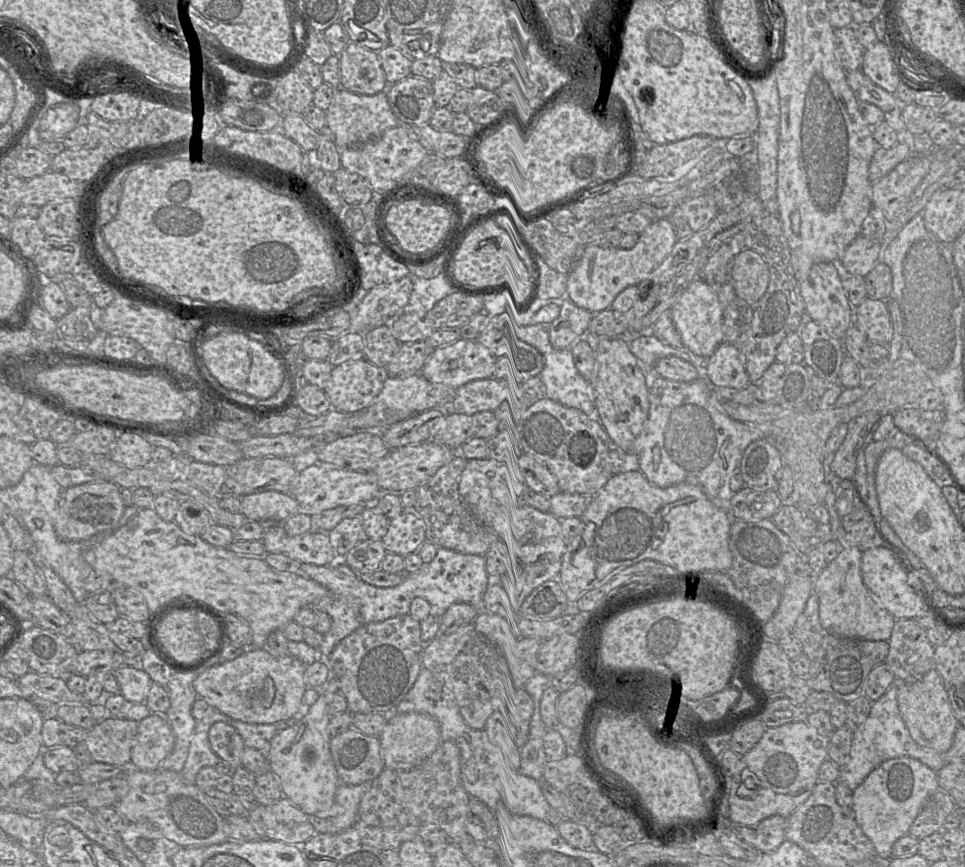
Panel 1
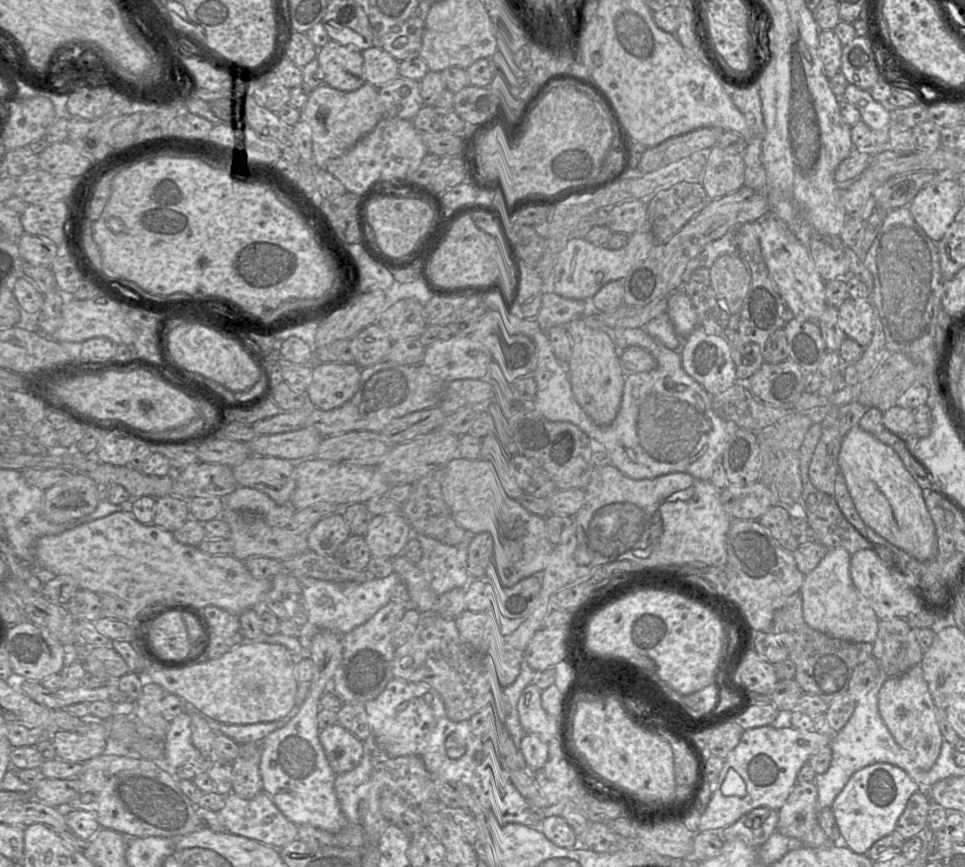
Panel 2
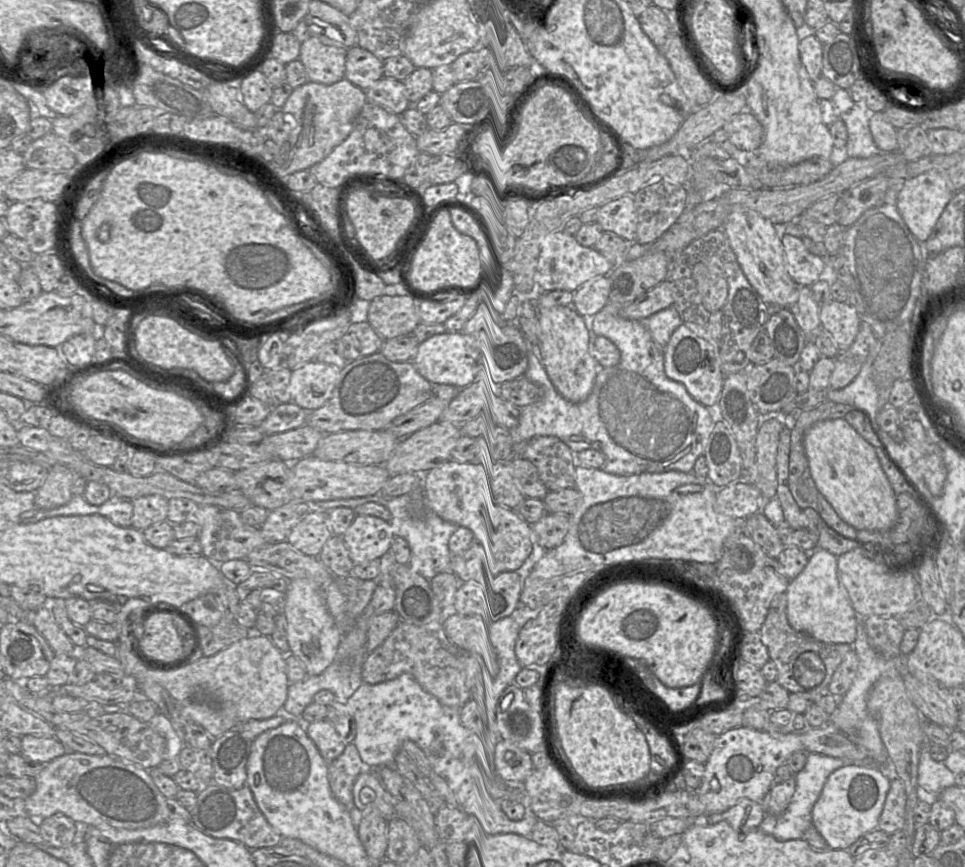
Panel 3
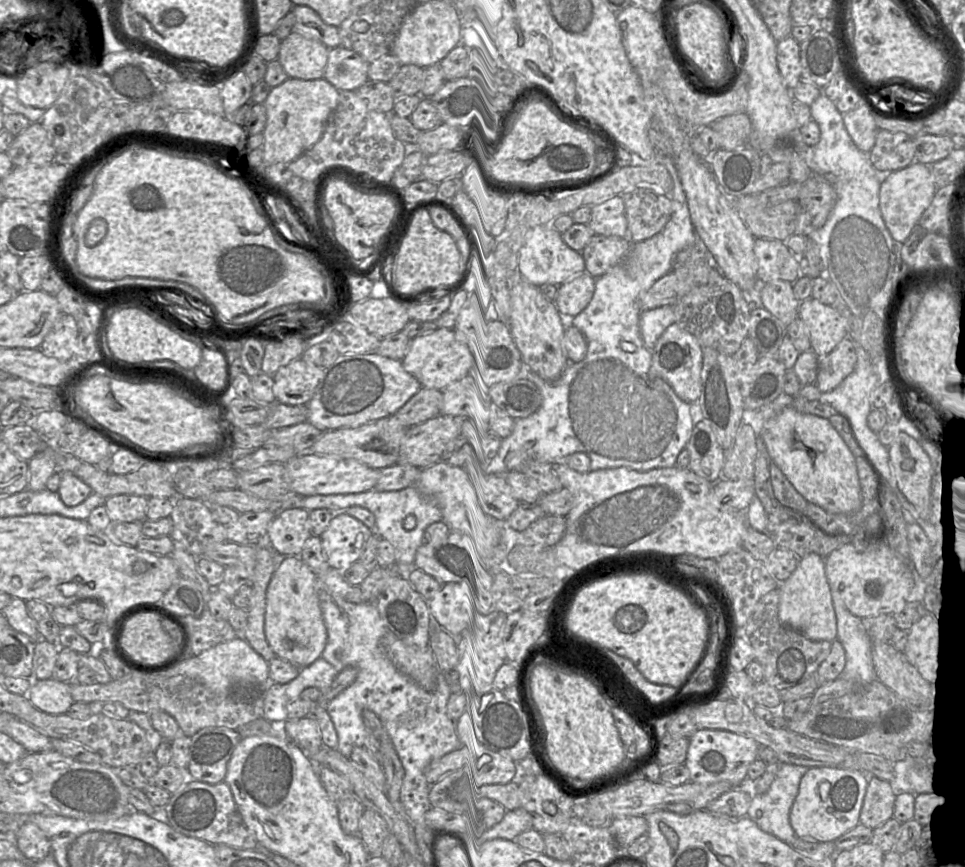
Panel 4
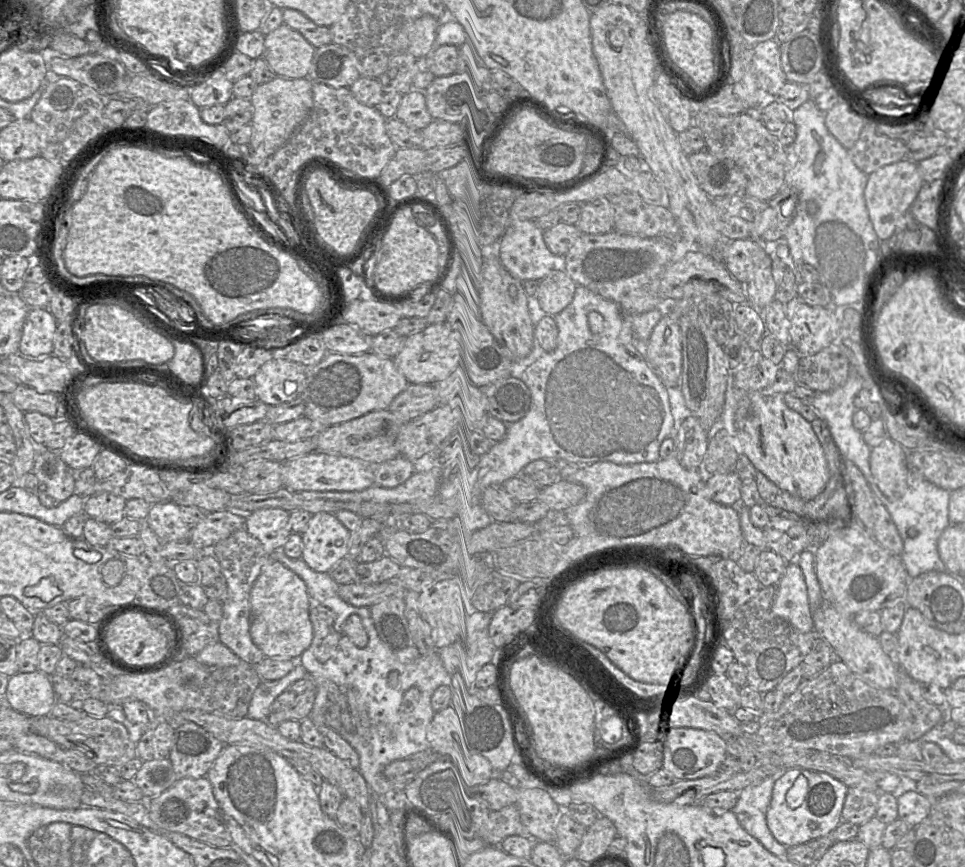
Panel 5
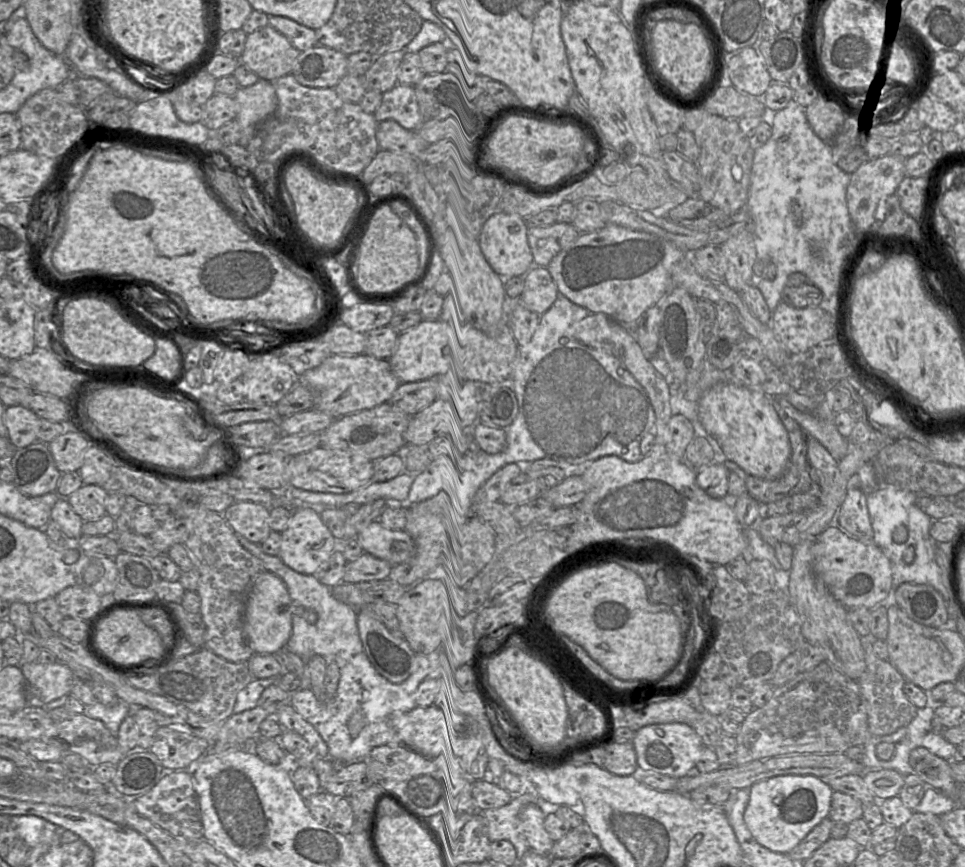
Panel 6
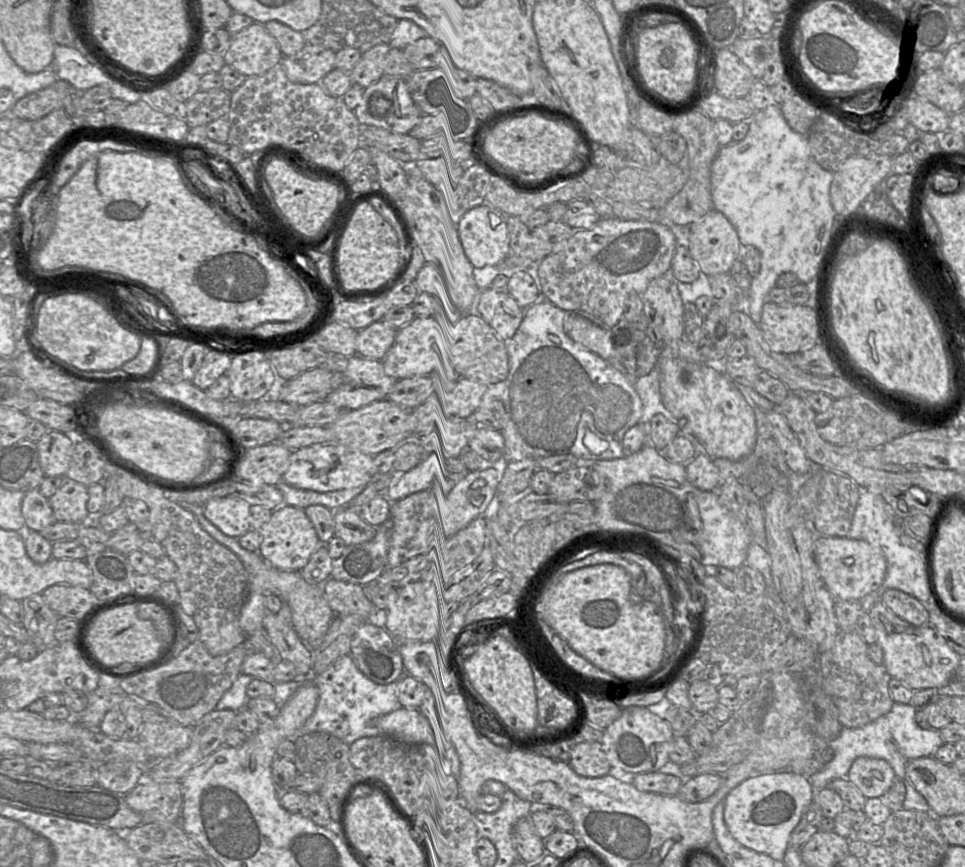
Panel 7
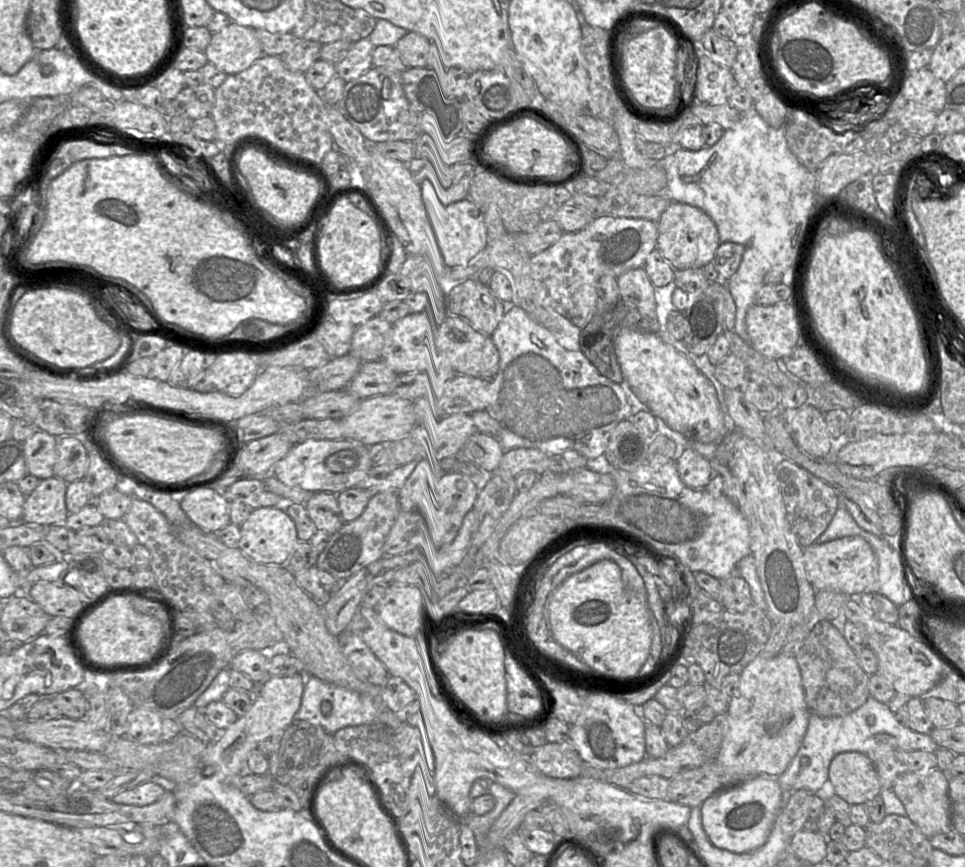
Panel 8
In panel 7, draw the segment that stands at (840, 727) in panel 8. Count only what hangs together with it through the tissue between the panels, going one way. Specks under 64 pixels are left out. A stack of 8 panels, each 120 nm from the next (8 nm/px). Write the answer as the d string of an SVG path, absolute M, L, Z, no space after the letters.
M895 703L886 715L858 728L843 728L837 737L828 743L833 752L832 759L824 767L808 775L814 791L829 787L829 784L839 778L846 778L853 761L859 757L869 757L885 760L895 771L898 779L904 779L908 762L913 759L934 756L944 744L939 731L922 729L915 720L917 708L910 704Z

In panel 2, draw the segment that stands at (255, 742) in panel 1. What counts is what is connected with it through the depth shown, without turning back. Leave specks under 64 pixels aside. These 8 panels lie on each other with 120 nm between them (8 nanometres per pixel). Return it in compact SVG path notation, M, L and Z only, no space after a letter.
M295 705L282 719L273 722L254 724L228 724L217 720L209 720L202 717L216 732L220 732L232 738L238 744L262 742L271 732L285 726L299 711L300 706Z

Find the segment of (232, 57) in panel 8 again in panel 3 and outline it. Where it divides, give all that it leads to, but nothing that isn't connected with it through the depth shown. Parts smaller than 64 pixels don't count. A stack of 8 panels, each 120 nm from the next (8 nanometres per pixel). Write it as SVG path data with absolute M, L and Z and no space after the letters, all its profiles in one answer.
M311 37L301 44L299 60L305 67L309 81L330 85L345 77L347 48L329 38Z

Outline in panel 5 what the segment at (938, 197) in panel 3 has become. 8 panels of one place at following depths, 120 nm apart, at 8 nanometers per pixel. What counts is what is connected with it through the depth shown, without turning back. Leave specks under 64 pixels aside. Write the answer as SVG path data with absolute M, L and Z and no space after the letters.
M908 159L886 165L868 175L864 198L869 218L880 240L889 239L897 231L899 220L909 214L923 184L917 163Z

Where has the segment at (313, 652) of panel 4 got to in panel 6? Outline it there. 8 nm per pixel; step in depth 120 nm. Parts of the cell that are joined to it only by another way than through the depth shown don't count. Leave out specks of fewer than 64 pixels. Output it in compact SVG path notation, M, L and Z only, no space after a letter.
M263 570L253 579L245 604L243 633L256 654L276 655L285 649L292 633L292 601L277 575Z

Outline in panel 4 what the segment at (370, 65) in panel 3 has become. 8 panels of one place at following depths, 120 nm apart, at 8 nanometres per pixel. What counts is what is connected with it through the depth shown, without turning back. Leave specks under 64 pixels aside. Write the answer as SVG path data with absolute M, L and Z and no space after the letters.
M342 46L330 49L324 79L339 91L356 91L368 78L369 62Z

